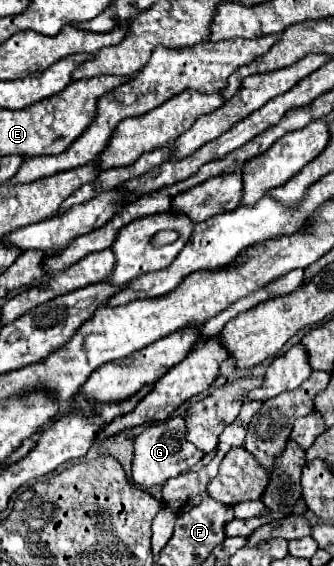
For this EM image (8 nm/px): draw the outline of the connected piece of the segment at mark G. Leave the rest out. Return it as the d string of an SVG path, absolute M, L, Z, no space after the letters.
M178 414L174 418L168 418L160 424L148 426L140 436L134 438L134 458L132 458L132 476L130 482L134 482L140 488L150 488L150 486L162 486L170 478L180 476L186 472L190 466L202 460L202 452L186 440L186 424L184 416Z

